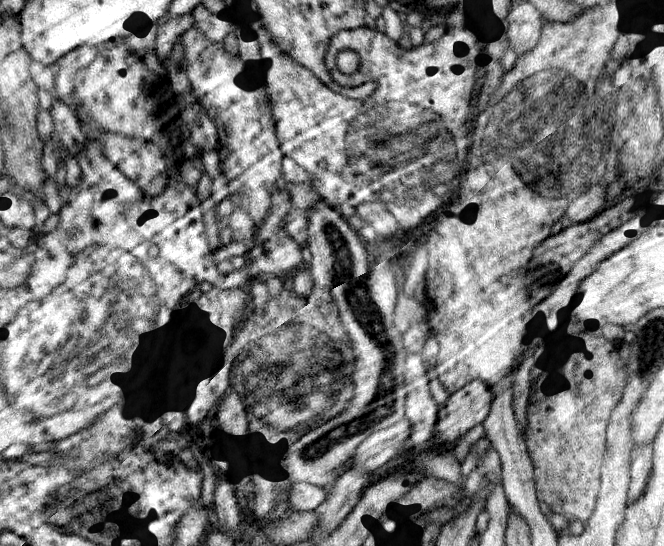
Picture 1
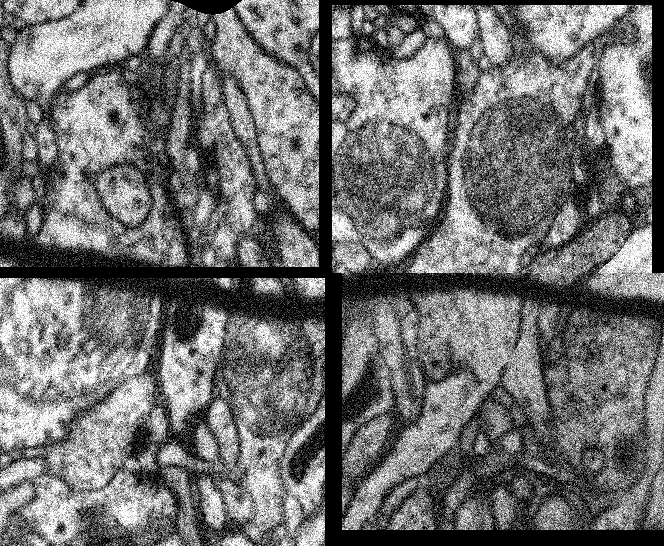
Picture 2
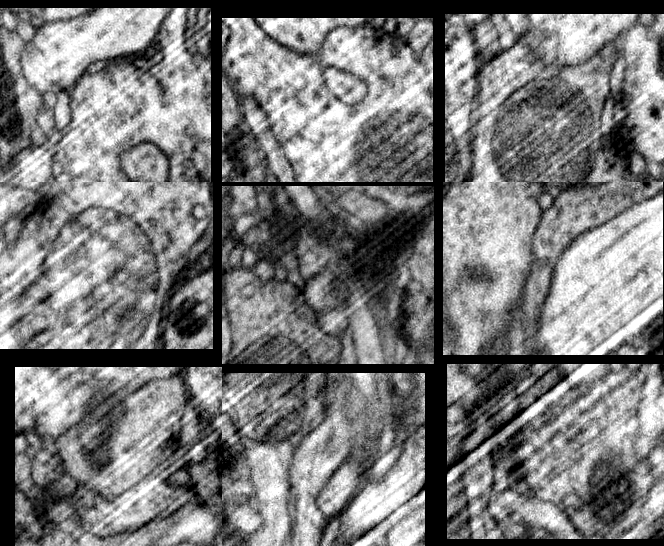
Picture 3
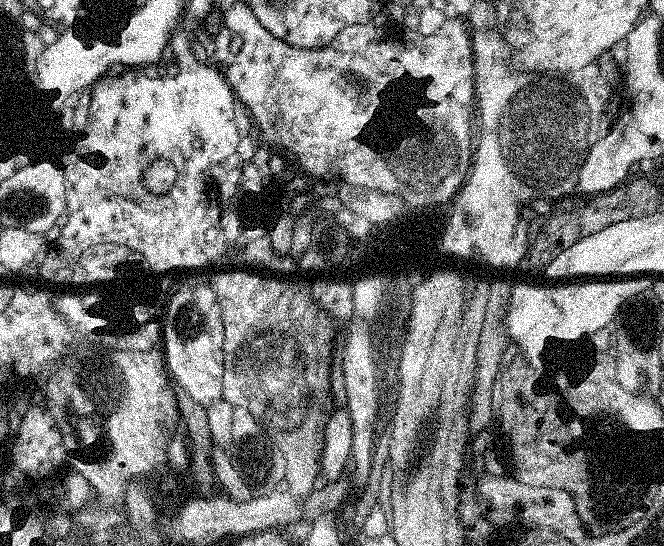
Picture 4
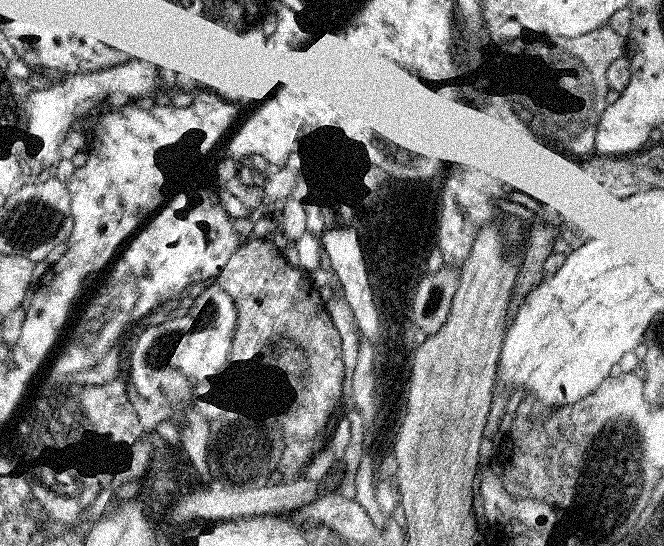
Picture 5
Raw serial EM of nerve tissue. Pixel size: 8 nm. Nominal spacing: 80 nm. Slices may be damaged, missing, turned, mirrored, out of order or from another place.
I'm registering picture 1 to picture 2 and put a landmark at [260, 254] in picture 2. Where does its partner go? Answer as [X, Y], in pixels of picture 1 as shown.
[281, 224]

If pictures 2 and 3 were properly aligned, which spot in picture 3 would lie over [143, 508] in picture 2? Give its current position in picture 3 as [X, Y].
[174, 504]

